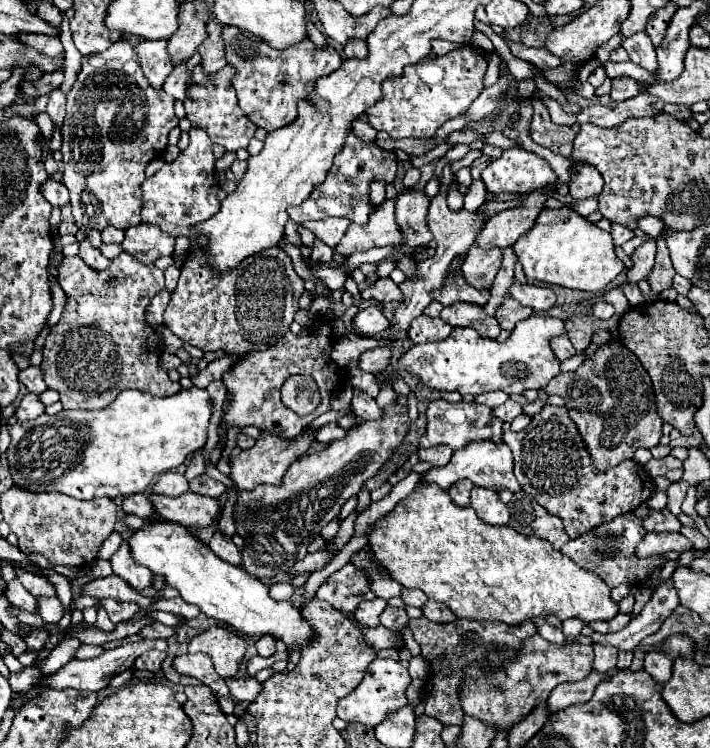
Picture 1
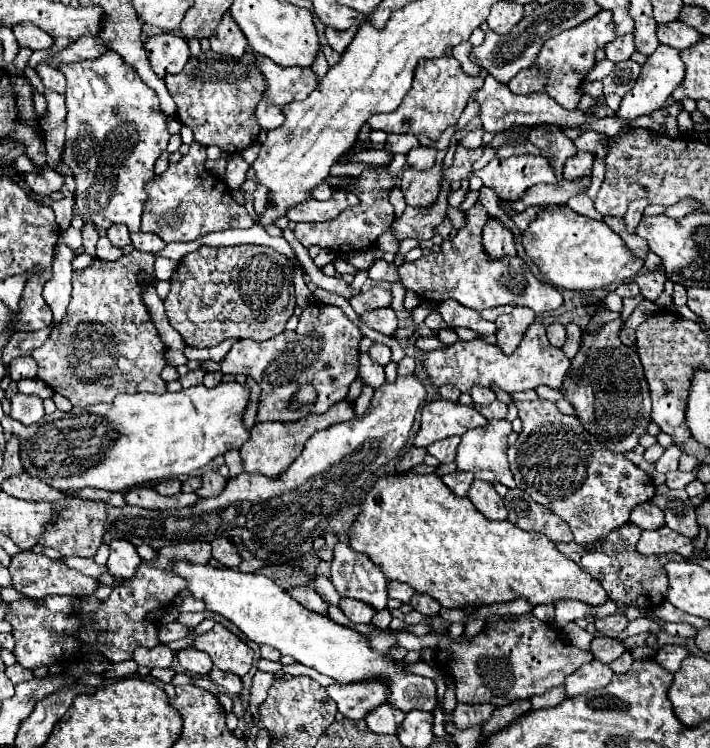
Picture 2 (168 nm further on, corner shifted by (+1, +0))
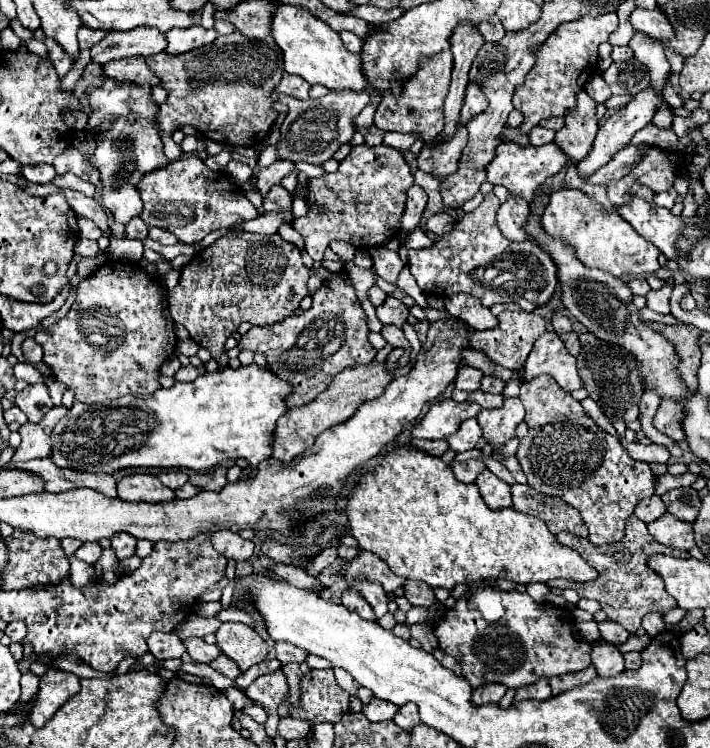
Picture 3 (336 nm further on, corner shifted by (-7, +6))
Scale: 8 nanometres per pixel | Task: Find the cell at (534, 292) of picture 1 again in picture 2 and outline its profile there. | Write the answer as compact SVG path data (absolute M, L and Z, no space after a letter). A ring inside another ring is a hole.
M475 203L467 211L465 227L459 229L455 239L441 243L443 251L423 255L417 261L405 261L399 267L403 285L417 293L419 299L425 303L443 303L445 299L455 299L475 311L499 305L529 307L535 313L559 309L563 303L561 293L553 285L539 281L521 257L515 255L509 259L489 261L489 255L485 255L485 247L481 247L481 231L487 223L487 217L487 209L481 203Z

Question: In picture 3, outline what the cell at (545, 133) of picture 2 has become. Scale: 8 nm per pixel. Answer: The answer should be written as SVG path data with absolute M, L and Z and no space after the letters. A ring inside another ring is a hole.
M537 125L537 129L533 129L533 133L529 133L529 141L531 141L531 145L535 145L535 147L545 145L545 143L551 143L553 137L555 137L555 131L545 129L545 127L541 127L541 125Z

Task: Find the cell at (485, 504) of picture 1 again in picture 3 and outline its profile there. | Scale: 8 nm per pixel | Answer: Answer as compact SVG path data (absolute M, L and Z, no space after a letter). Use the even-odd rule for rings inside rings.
M485 469L477 477L475 485L481 489L481 495L489 505L489 509L511 507L511 487L505 481L501 481L497 475L493 475L489 469Z

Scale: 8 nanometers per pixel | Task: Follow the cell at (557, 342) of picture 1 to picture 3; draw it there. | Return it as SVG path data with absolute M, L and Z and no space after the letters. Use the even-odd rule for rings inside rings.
M553 315L553 329L557 335L563 335L563 333L569 333L571 331L571 321L569 317L563 317L563 315Z

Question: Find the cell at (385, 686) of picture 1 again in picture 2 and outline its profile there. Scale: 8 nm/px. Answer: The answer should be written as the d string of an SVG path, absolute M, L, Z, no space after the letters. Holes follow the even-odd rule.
M365 681L353 685L333 683L325 687L325 691L347 719L365 719L369 711L387 701L385 685L379 681Z

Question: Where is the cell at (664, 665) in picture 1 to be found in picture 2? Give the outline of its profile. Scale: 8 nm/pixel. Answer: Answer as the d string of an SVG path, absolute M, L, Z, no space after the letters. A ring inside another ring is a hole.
M665 645L665 647L661 647L659 651L657 651L657 657L655 657L655 661L661 665L661 667L665 667L667 671L671 671L671 673L675 673L677 669L679 669L679 663L685 659L689 655L689 649L687 647L679 647L679 645Z

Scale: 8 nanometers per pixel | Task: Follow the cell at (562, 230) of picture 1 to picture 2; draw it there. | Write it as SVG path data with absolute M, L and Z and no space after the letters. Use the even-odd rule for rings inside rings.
M549 205L543 211L539 211L537 219L531 221L527 231L523 233L523 247L525 247L527 255L533 259L533 263L541 269L541 273L545 273L545 277L553 285L573 289L573 291L593 291L593 289L607 287L613 281L631 279L631 277L635 277L635 275L639 275L643 271L643 263L645 263L643 259L635 257L625 247L623 239L617 233L613 233L603 221L583 217L583 215L575 213L567 205Z

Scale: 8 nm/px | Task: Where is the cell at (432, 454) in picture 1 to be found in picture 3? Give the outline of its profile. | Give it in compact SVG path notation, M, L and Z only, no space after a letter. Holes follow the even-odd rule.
M469 419L461 425L461 429L457 429L457 433L449 435L445 441L449 443L449 449L453 449L455 453L463 453L473 449L479 439L481 439L481 427L477 425L477 419Z

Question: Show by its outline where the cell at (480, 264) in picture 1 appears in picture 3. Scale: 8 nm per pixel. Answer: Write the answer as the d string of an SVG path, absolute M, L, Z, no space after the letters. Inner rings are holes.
M509 197L497 213L497 225L509 241L527 241L525 219L529 219L529 203L521 197Z

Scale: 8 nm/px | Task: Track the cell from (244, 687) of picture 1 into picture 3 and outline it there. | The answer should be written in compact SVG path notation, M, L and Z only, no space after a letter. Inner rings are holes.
M219 655L219 659L215 659L215 661L211 663L211 667L213 667L215 671L223 673L225 677L233 679L233 681L241 675L241 671L239 671L237 663L235 663L235 661L231 661L231 659L229 659L229 657L225 657L225 655Z

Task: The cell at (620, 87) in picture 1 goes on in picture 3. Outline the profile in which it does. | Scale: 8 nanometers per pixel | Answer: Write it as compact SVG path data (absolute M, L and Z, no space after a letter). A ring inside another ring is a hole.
M629 59L623 63L613 63L603 73L603 79L611 87L613 95L635 95L649 85L649 69L637 59Z

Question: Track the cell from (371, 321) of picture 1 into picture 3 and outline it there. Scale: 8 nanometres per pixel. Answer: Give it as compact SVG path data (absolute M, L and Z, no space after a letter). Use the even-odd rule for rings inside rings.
M387 297L385 303L377 307L377 317L379 317L379 321L381 321L383 325L403 327L403 325L407 323L407 315L409 315L407 307L405 307L401 301L393 299L393 297Z

